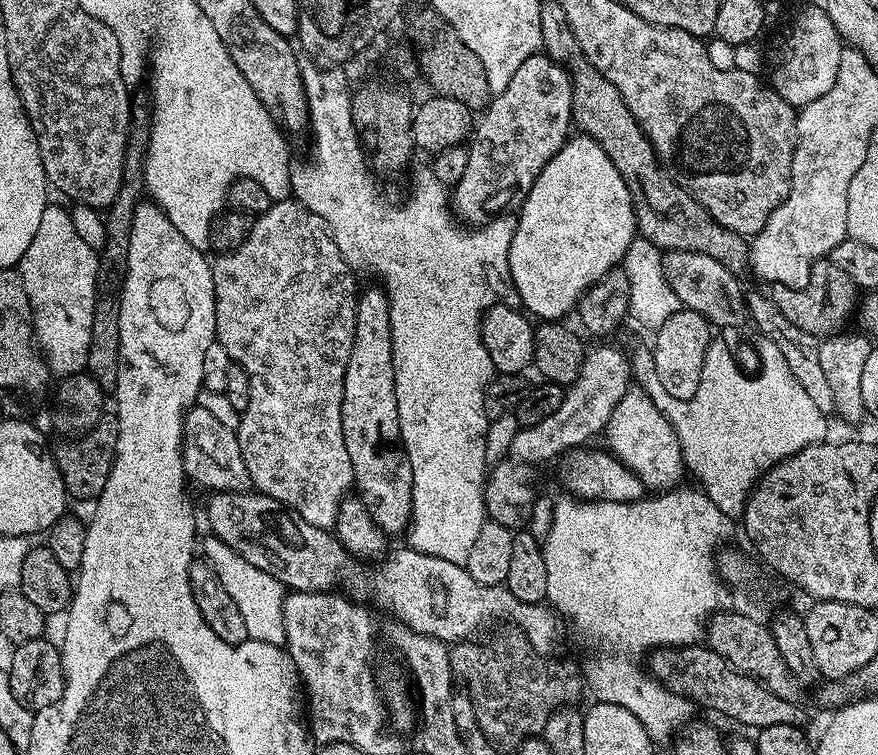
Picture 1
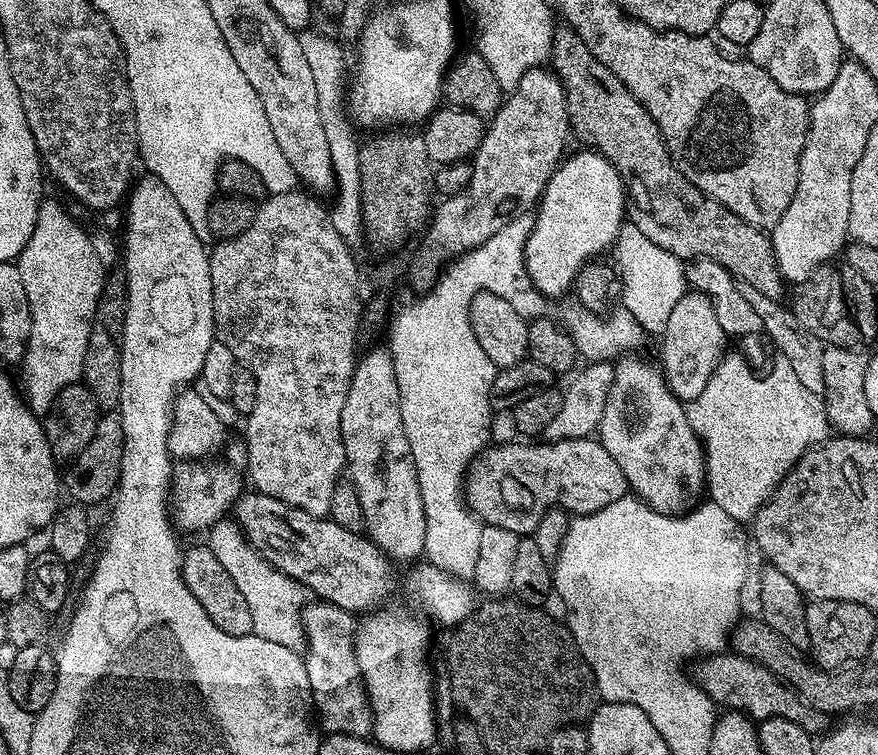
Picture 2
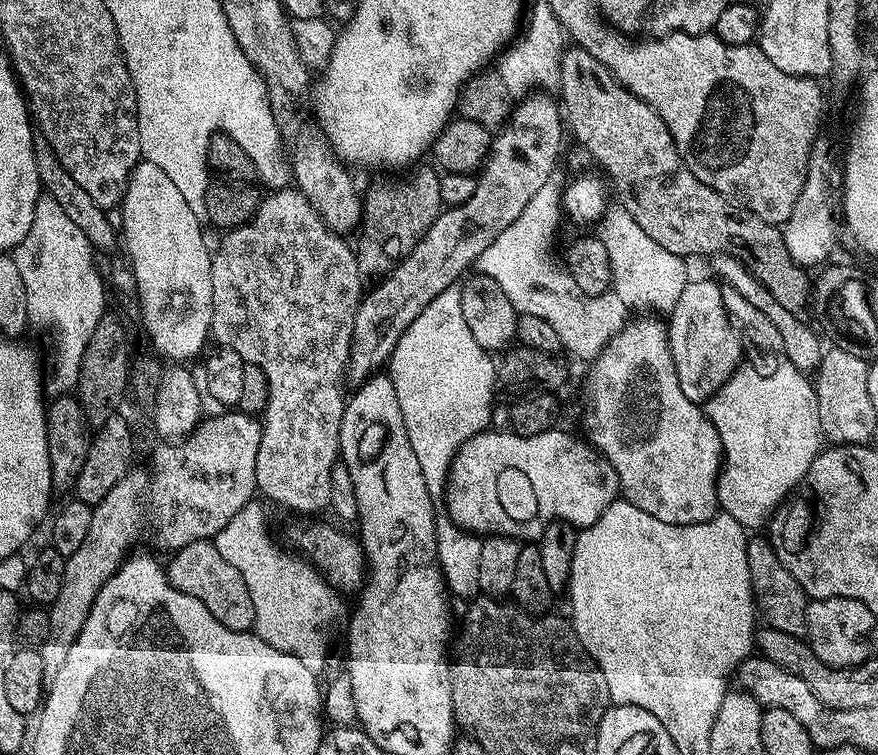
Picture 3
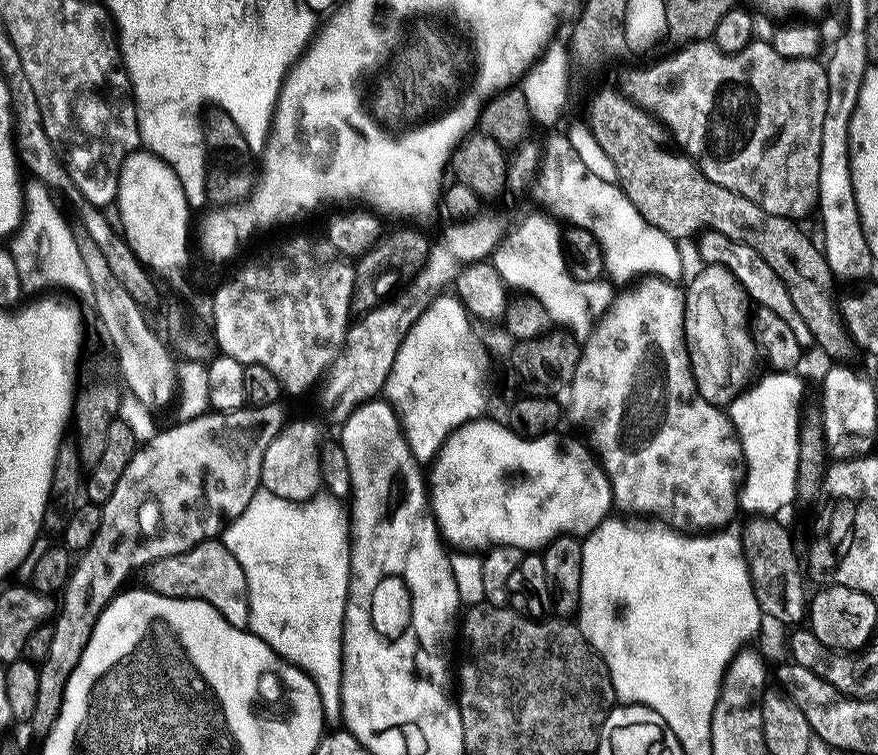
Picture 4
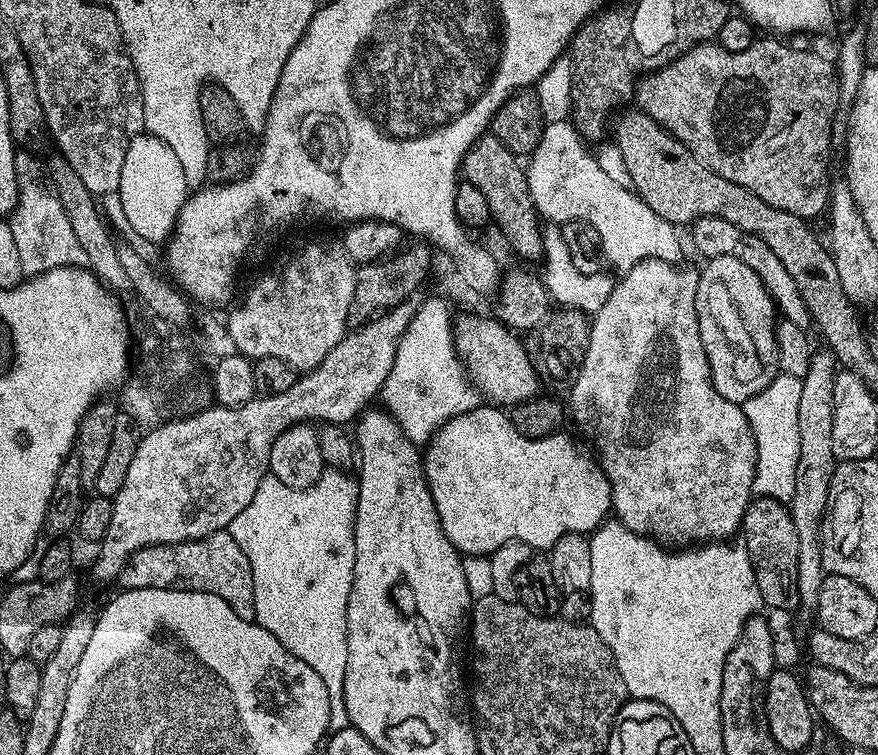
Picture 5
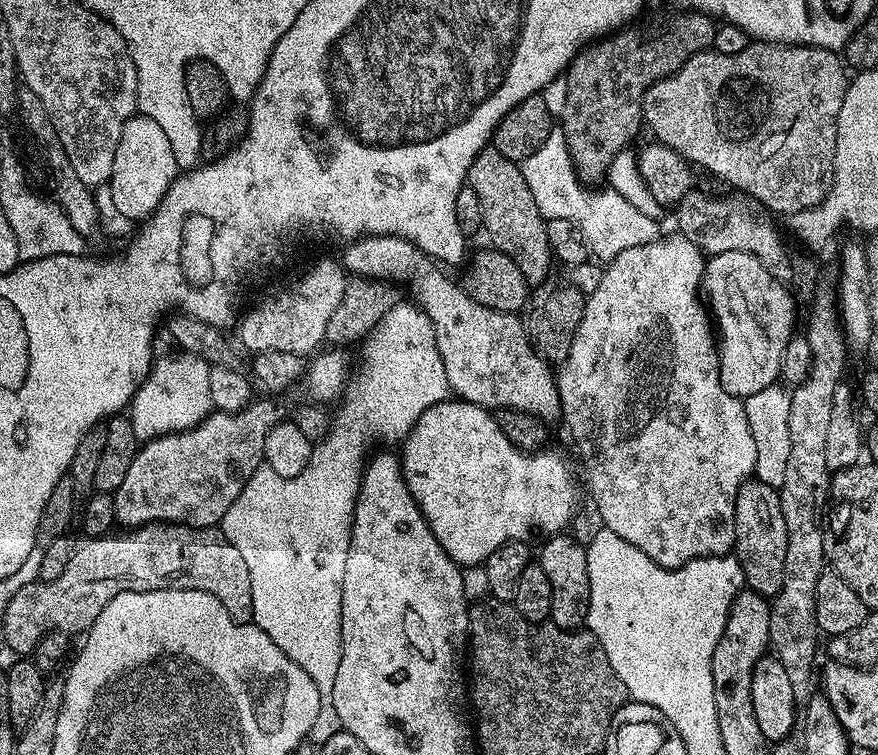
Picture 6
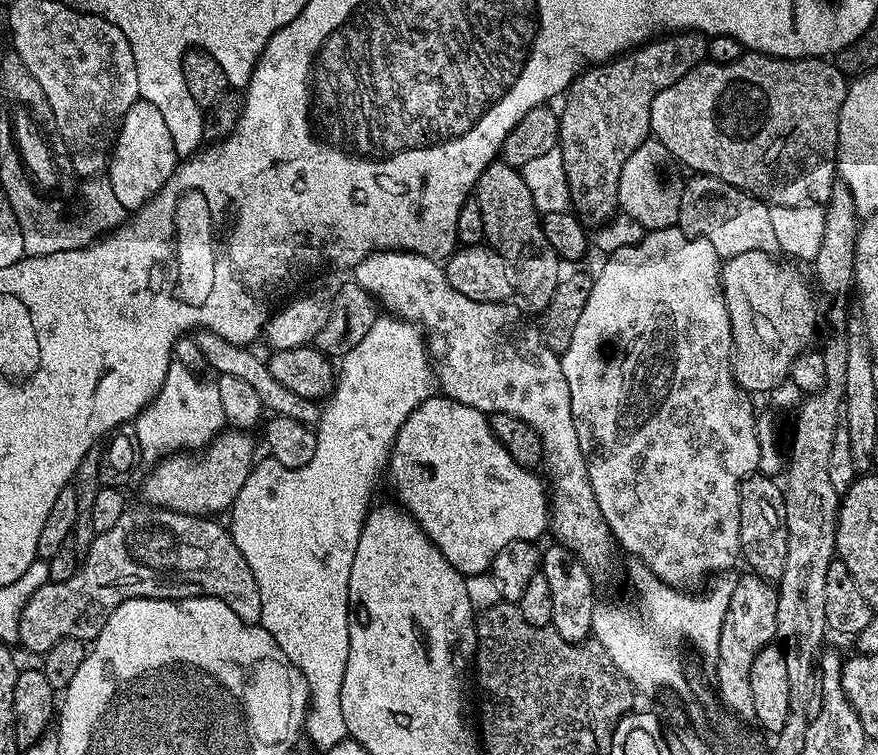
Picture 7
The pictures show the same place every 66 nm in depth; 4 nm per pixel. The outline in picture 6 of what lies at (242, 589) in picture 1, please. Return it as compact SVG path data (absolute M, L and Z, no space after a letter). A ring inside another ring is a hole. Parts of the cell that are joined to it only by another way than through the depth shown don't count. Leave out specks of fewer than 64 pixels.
M340 426L333 427L328 438L319 445L318 458L313 459L311 465L304 469L304 473L300 476L281 479L279 481L280 489L264 488L264 474L256 473L244 488L240 499L236 500L235 505L230 508L222 521L223 535L228 537L231 544L238 546L238 554L242 554L242 558L246 558L246 566L250 570L252 589L254 590L255 606L253 611L256 627L261 628L295 664L302 666L302 670L306 670L306 674L310 674L310 678L314 678L314 682L324 694L331 693L335 688L340 663L344 657L344 579L348 573L348 559L352 553L352 523L356 520L358 499L357 489L355 487L348 488L348 471L356 467L359 469L361 467L359 464L358 457L344 456L344 432Z

